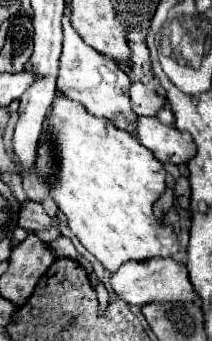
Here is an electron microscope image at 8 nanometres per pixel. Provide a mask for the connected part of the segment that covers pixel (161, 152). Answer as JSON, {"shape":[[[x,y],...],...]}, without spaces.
{"shape":[[[138,118],[140,126],[140,142],[154,154],[156,160],[172,162],[172,164],[188,164],[194,154],[196,146],[192,136],[186,132],[176,130],[174,126],[162,124],[158,118]]]}

